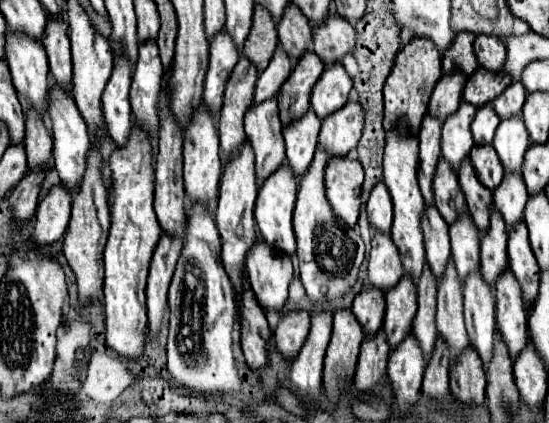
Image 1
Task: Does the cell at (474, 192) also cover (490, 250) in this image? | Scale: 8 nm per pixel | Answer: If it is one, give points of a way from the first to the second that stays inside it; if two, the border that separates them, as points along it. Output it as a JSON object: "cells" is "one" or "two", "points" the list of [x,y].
{"cells":"two","points":[[481,235],[485,234],[486,230],[489,229],[489,223],[491,218],[490,206],[492,204]]}

